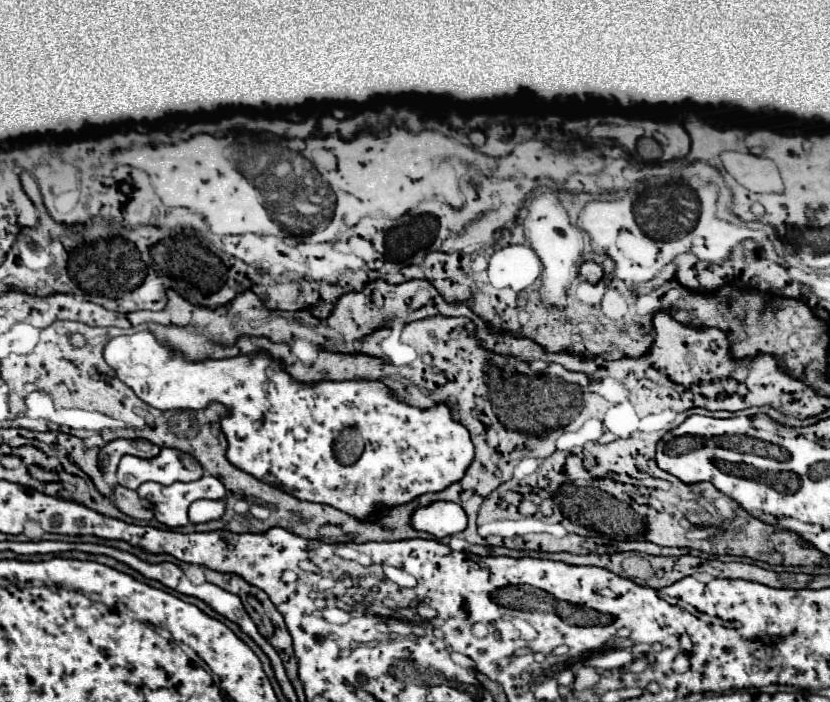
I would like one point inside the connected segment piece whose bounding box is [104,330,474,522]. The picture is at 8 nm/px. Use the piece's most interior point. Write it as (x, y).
(406, 451)

